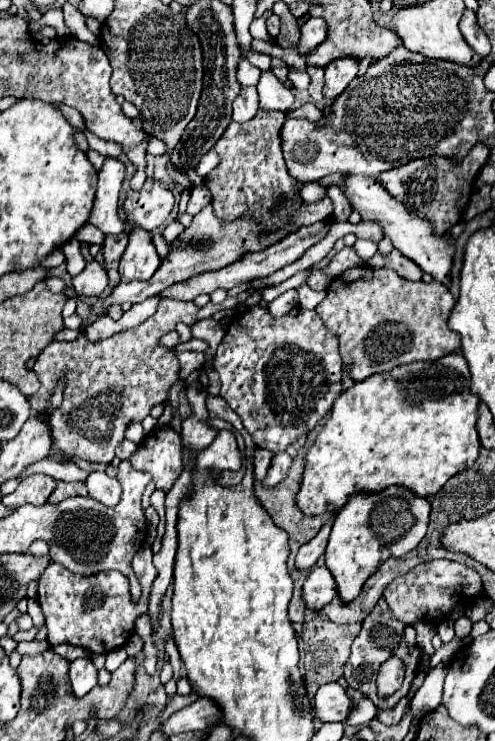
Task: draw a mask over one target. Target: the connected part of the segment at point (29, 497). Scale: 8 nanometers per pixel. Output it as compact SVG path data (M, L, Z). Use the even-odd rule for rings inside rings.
M30 474L20 480L18 488L12 494L2 498L2 504L4 506L22 506L26 502L44 504L48 500L48 496L54 492L56 482L58 480L48 474Z

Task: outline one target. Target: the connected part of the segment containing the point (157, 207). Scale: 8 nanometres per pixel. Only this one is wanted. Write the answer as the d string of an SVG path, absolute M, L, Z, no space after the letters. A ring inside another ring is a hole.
M146 180L144 188L134 192L130 190L124 202L124 210L128 214L130 224L138 224L144 230L156 230L166 222L176 198L170 190L156 190L156 182Z

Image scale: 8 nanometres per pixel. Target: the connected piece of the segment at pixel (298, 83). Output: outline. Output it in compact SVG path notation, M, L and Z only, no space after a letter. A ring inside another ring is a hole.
M290 70L288 78L294 84L294 88L298 88L298 90L308 90L308 86L310 86L310 76L306 72L292 72Z

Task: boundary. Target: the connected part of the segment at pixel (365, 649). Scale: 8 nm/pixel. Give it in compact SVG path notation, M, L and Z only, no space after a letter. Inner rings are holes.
M380 598L378 604L374 606L374 610L366 616L366 620L362 622L362 630L360 634L354 638L354 644L352 644L352 656L350 660L344 664L344 678L348 682L350 688L356 688L364 694L368 694L368 698L376 704L378 710L390 710L394 708L394 704L408 692L408 688L400 688L394 696L382 700L376 692L376 674L378 674L378 668L384 660L388 660L390 656L398 656L404 660L404 664L408 666L408 686L412 682L412 678L416 676L416 668L418 668L418 660L420 660L420 654L416 648L408 648L406 642L404 642L404 624L400 620L394 618L392 610L388 608L386 600ZM358 672L360 672L360 680L358 680Z

